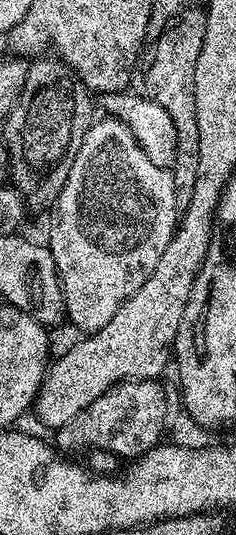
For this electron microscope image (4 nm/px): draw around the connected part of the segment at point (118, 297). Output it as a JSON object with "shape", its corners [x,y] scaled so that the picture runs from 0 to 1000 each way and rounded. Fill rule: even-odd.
{"shape":[[[458,215],[432,221],[432,226],[398,224],[381,232],[301,305],[284,335],[216,391],[225,415],[208,421],[199,445],[275,557],[271,591],[360,626],[449,611],[513,570],[623,527],[691,469],[725,454],[758,402],[729,321],[657,312],[657,305],[623,297],[606,275],[589,275],[530,232]]]}

